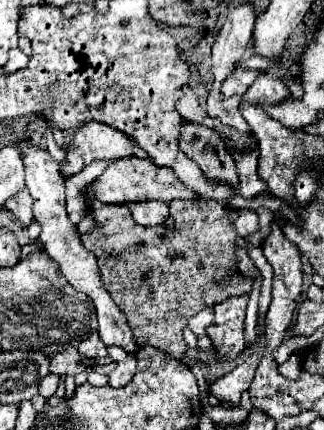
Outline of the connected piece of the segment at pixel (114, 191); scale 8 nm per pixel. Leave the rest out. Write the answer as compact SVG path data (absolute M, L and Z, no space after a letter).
M136 156L112 160L104 174L88 184L86 200L100 200L102 204L122 204L122 202L136 202L136 200L162 200L170 202L174 198L196 198L168 168L158 168L152 164L150 158L142 160Z

